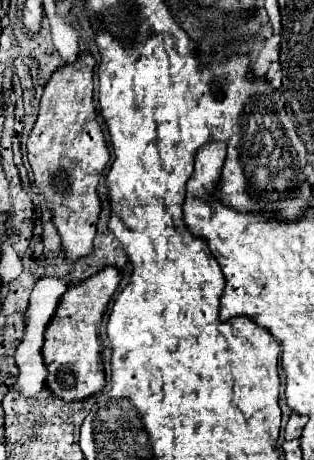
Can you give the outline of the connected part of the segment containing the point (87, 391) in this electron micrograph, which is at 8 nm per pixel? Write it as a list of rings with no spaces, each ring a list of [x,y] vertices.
[[[103,268],[101,272],[85,278],[83,282],[79,282],[77,286],[71,286],[57,310],[55,310],[55,316],[53,320],[49,322],[47,330],[45,330],[45,344],[43,344],[43,360],[45,360],[45,366],[47,366],[47,388],[53,392],[53,396],[65,400],[65,402],[73,402],[73,400],[85,400],[87,396],[91,394],[97,394],[105,388],[107,380],[105,380],[105,368],[103,368],[103,358],[101,358],[101,340],[99,340],[99,328],[97,324],[101,322],[105,310],[107,310],[107,304],[113,296],[113,292],[117,290],[117,284],[119,284],[119,270],[117,268]]]

